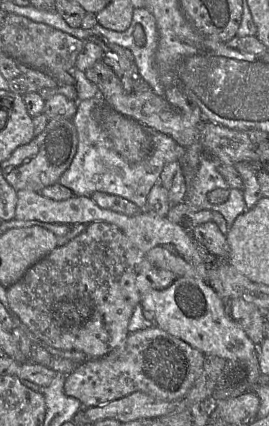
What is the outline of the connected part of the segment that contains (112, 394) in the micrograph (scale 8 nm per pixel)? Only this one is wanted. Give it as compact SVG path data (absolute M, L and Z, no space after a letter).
M157 326L129 333L126 339L103 357L87 359L66 375L64 392L78 399L84 408L104 405L134 392L165 401L187 395L203 370L205 355Z

